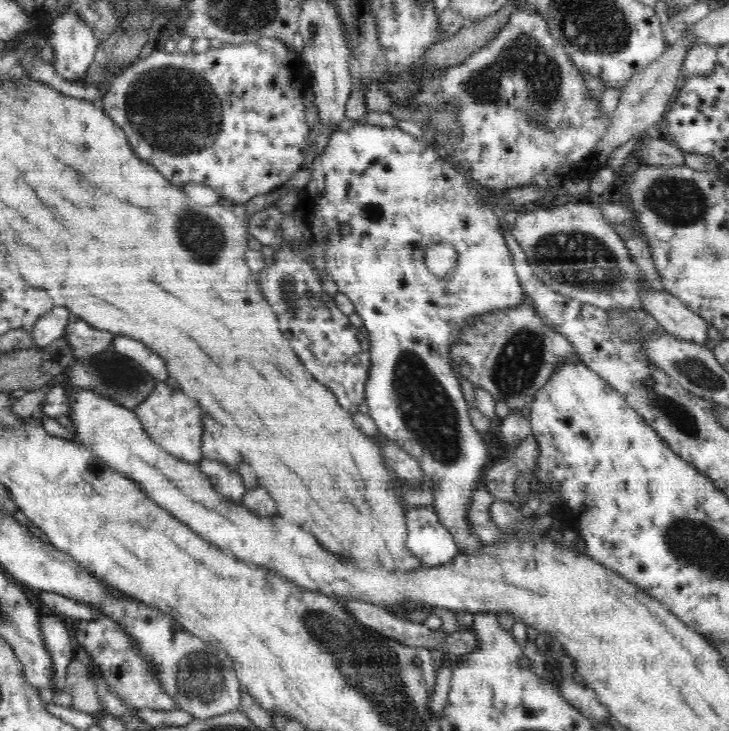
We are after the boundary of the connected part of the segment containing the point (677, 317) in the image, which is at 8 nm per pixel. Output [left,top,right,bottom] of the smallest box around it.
[641,282,708,346]

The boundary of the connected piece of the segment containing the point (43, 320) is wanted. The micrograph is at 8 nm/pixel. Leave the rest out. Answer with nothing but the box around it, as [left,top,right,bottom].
[31,305,70,347]

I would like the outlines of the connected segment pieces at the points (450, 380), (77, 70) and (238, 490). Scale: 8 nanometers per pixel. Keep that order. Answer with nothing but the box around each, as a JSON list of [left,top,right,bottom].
[[247,121,526,554],[47,10,100,83],[197,458,247,505]]

